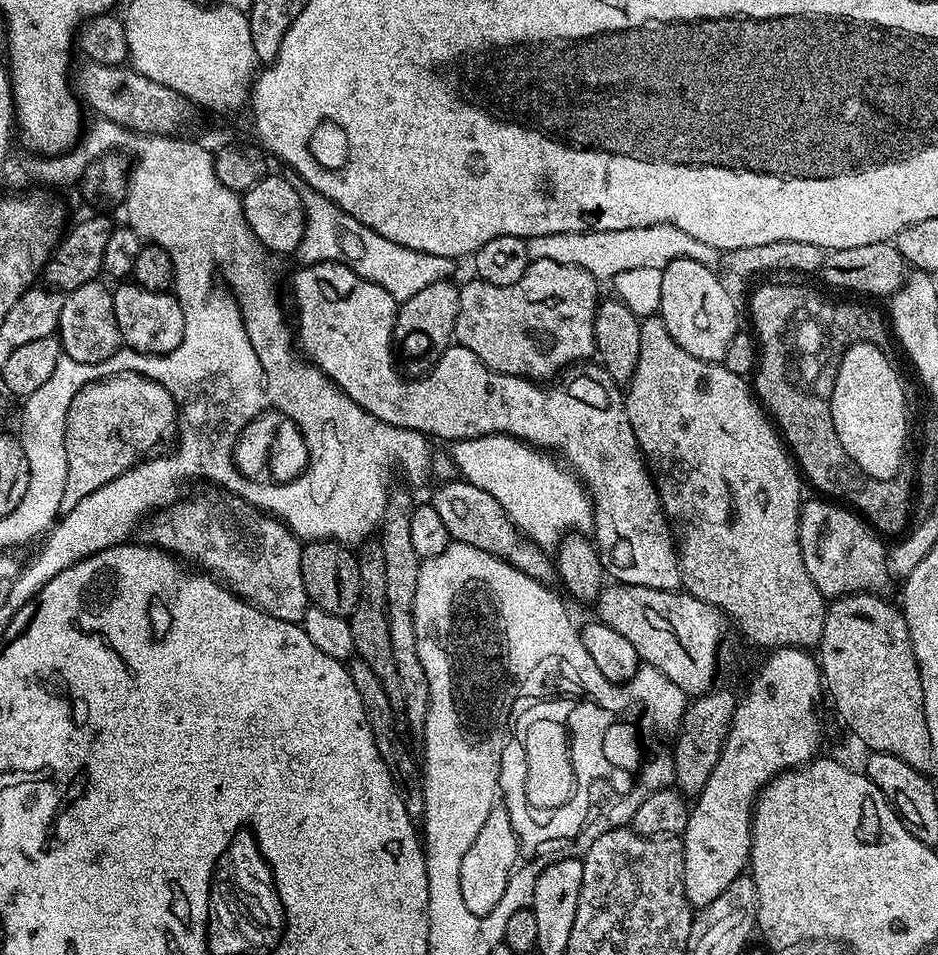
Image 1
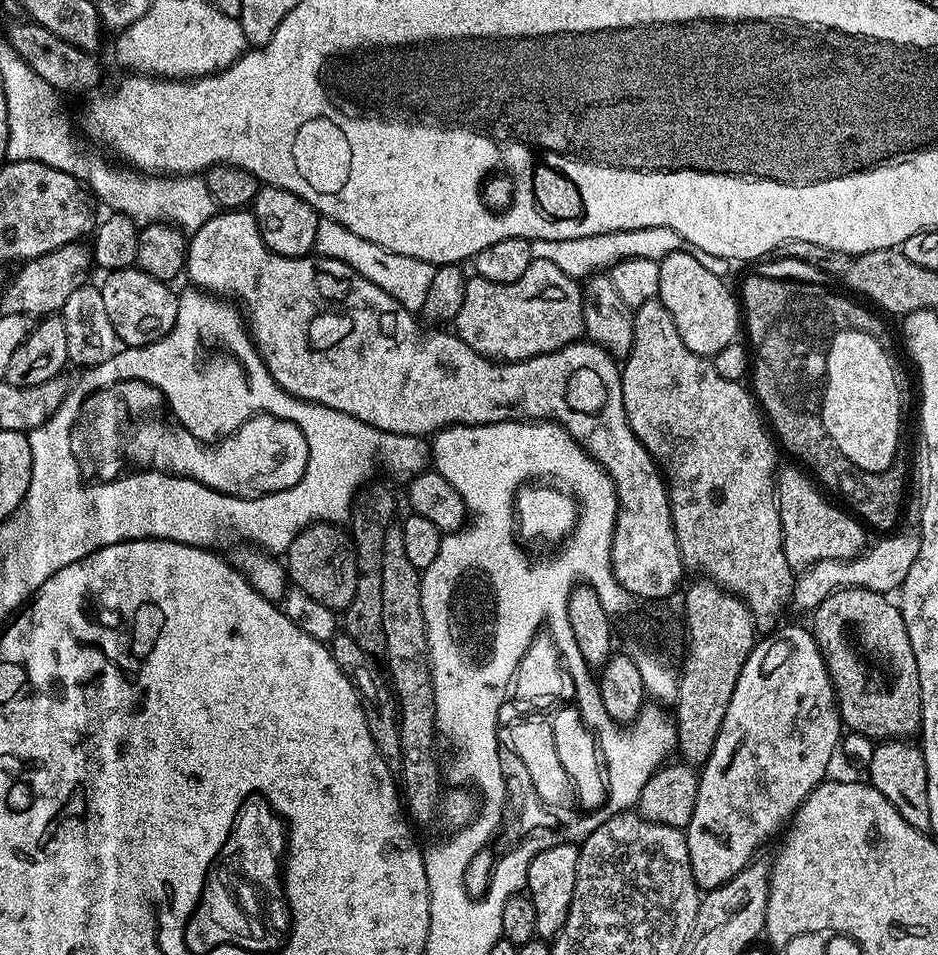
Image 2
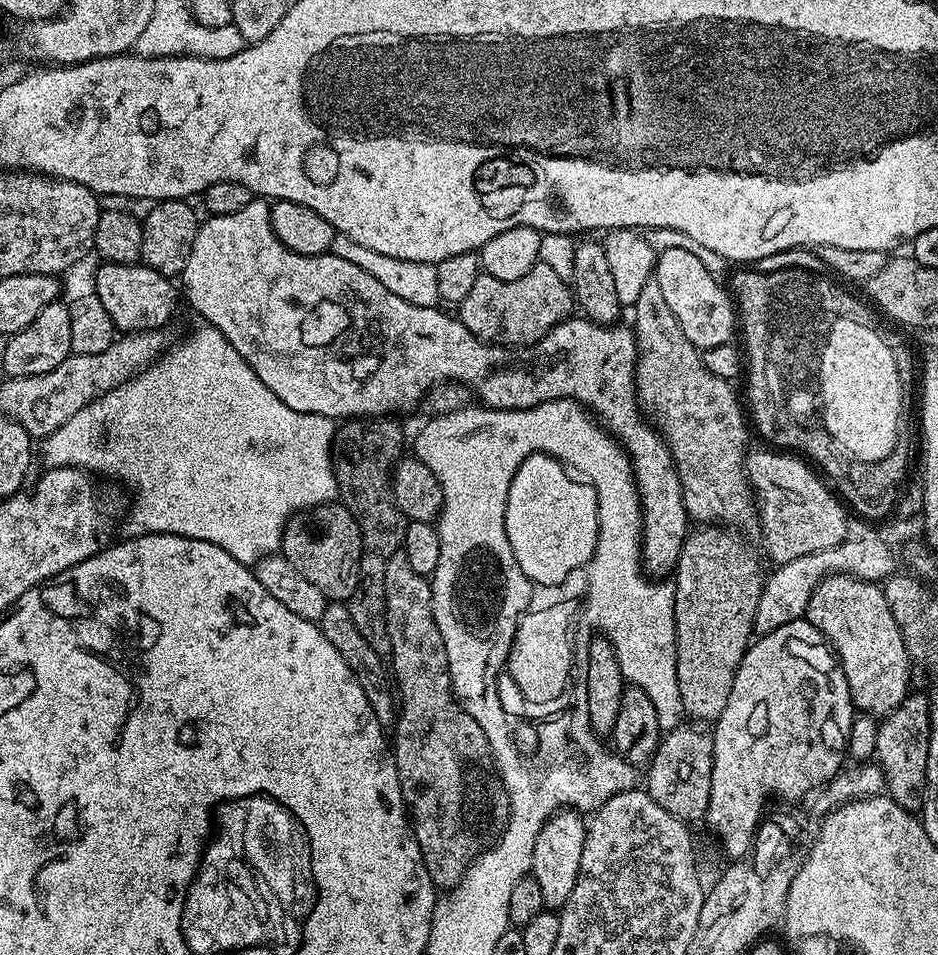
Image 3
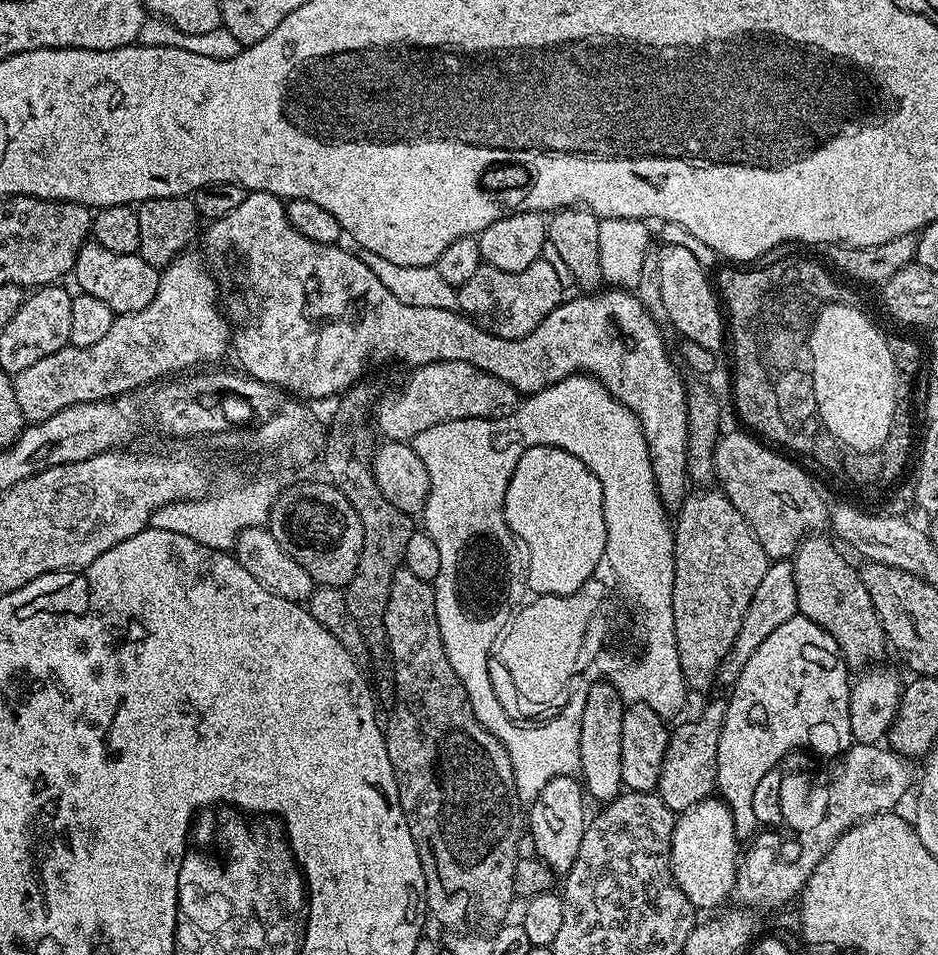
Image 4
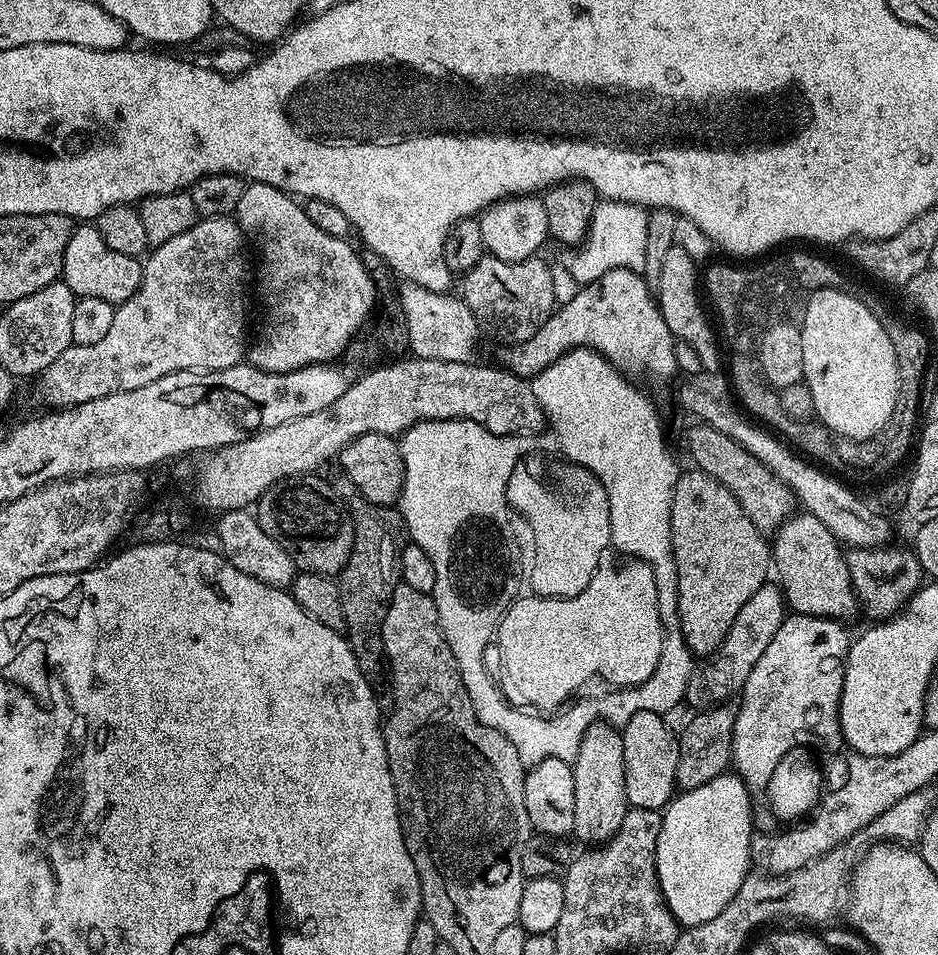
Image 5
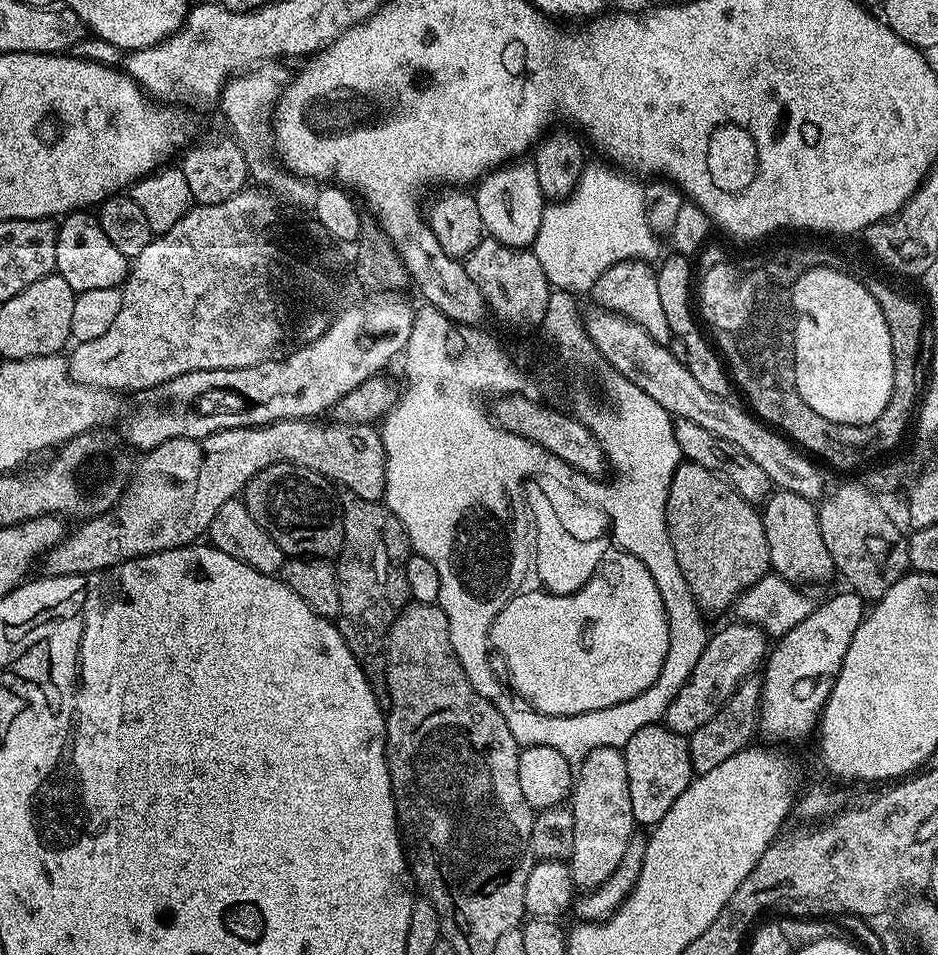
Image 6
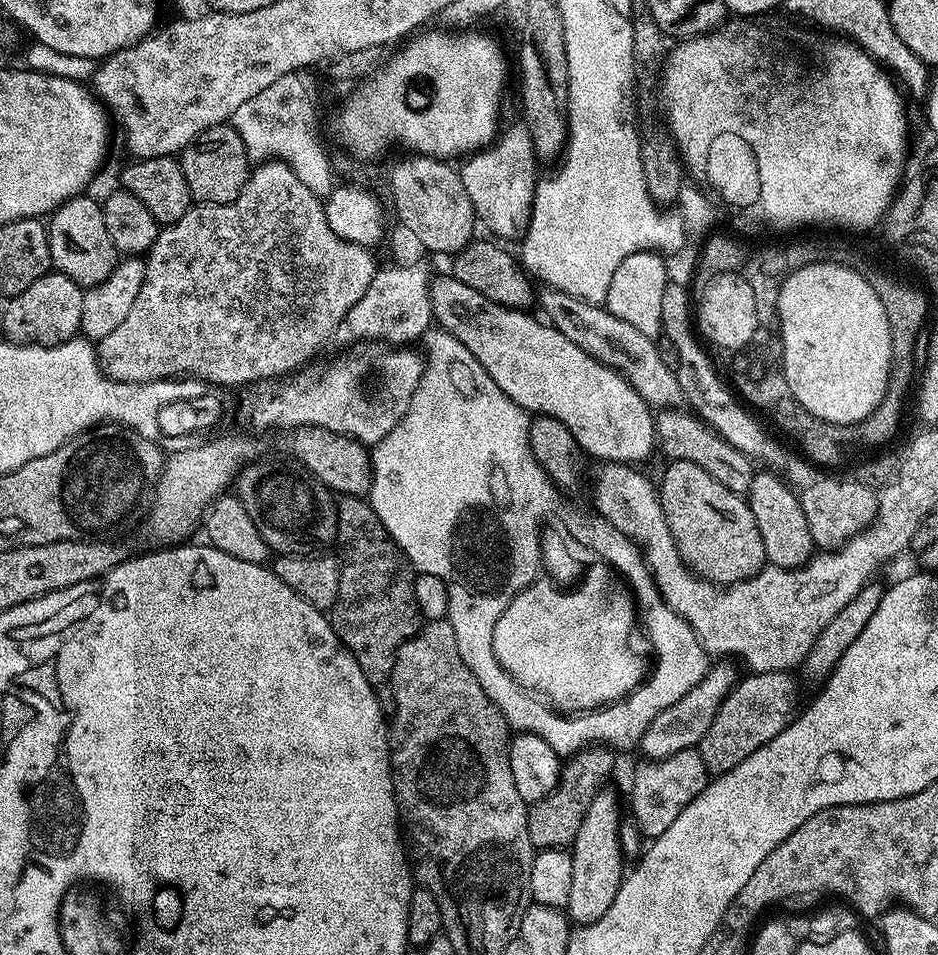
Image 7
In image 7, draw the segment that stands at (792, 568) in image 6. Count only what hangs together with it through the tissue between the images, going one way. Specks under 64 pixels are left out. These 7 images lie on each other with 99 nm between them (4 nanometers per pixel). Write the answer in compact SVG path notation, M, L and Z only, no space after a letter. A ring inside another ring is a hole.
M757 471L748 487L746 499L754 514L754 522L758 522L758 534L762 534L765 561L773 567L801 568L814 555L810 522L806 522L802 502L793 485L781 480L772 472Z

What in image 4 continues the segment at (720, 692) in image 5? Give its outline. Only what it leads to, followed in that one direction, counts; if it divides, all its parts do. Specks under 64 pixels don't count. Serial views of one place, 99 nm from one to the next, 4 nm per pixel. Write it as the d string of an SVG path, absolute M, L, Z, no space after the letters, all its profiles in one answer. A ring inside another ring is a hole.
M791 559L773 560L769 563L766 574L762 574L762 582L758 582L758 590L754 590L754 598L750 598L750 606L746 606L738 638L734 638L734 646L730 646L726 658L722 658L716 671L717 681L721 685L735 684L738 674L742 674L742 666L746 666L746 658L750 658L750 654L754 654L754 650L758 650L758 646L762 646L762 642L766 642L766 638L770 638L770 634L774 634L774 630L782 626L782 622L797 615L795 573Z

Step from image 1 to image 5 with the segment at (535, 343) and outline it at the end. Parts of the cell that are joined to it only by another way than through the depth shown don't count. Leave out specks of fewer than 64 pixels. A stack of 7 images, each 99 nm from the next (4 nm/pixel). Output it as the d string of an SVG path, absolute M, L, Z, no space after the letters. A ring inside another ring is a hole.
M485 255L470 271L463 273L464 292L462 299L466 306L470 306L470 314L480 324L481 333L485 337L493 336L504 346L511 346L519 341L530 338L551 318L557 302L554 298L554 282L552 268L544 265L540 258L523 260L522 262L502 262L502 258Z

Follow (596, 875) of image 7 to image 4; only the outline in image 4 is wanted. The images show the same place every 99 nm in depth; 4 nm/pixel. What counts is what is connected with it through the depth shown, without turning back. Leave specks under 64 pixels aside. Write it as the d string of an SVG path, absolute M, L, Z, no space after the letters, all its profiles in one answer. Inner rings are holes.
M604 685L594 688L589 697L587 711L582 713L584 730L580 741L579 779L589 797L599 802L607 802L620 795L622 782L622 718L626 707L625 700L615 688Z

